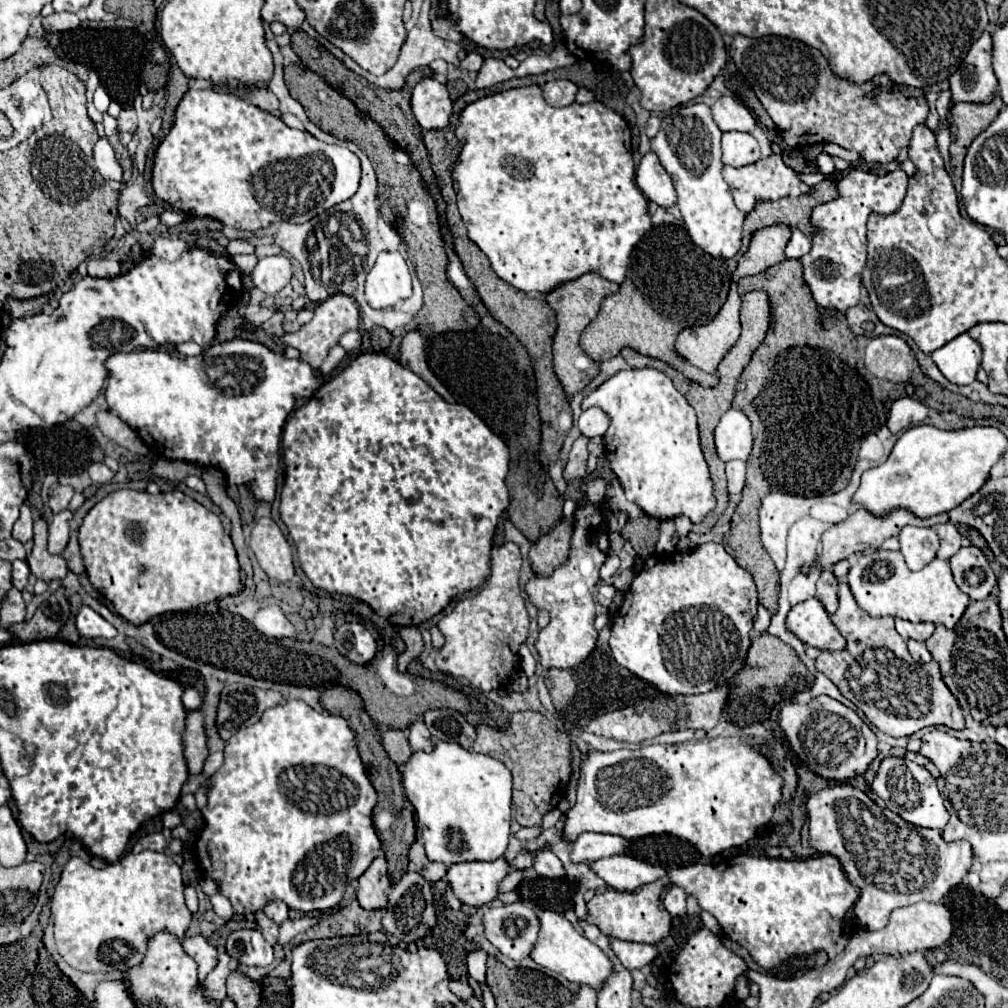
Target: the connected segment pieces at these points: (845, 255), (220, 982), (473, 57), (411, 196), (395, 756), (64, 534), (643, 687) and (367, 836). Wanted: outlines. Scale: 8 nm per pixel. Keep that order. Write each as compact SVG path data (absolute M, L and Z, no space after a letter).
M850 169L836 181L838 197L812 209L812 249L808 255L800 257L800 263L804 281L820 307L846 311L858 303L862 287L860 275L866 265L866 219L870 213L889 215L897 211L906 195L906 183L908 175L900 169L886 173L884 177Z
M222 951L218 955L218 965L202 983L204 985L204 999L212 999L216 1003L222 1003L222 999L226 997L226 979L228 979L230 971L236 967L238 967L238 961L232 959L226 951Z
M468 53L462 61L460 61L460 67L466 69L466 71L478 71L482 67L482 55L480 53Z
M292 63L284 67L284 81L290 95L304 107L308 119L318 125L322 131L332 133L338 139L346 139L356 143L370 159L378 177L378 199L380 199L380 213L384 221L388 221L404 239L408 257L414 263L416 277L424 289L424 305L418 311L414 325L426 329L430 333L446 333L446 331L468 331L468 327L476 327L480 323L476 311L460 297L456 287L446 277L446 251L444 241L440 237L440 223L434 199L430 197L424 181L400 147L390 143L388 135L382 131L378 123L374 123L368 115L360 113L356 105L334 91L320 75L314 71Z
M388 729L388 731L382 735L382 743L384 743L386 753L390 755L390 759L392 759L396 765L404 765L404 763L412 757L412 749L410 749L410 743L408 743L408 737L406 737L404 731Z
M68 509L60 511L54 515L52 523L50 523L50 535L48 535L48 551L60 555L64 551L64 547L68 545L68 535L70 535L70 519L72 513Z
M608 627L598 633L596 651L592 651L592 655L588 655L588 659L584 659L584 663L576 667L576 681L572 677L572 671L568 669L548 669L546 673L546 687L550 691L552 703L556 707L556 713L562 717L566 725L584 727L598 715L616 711L620 707L636 705L642 699L652 699L660 695L656 687L652 687L650 683L644 683L644 679L632 675L628 669L620 667L612 659L612 651L608 647L608 635L610 635Z
M284 701L284 703L264 711L260 721L256 721L252 727L244 727L244 729L236 731L236 735L232 735L232 739L226 741L224 763L214 775L208 777L208 781L210 781L210 787L206 791L208 803L202 809L204 829L200 831L200 835L196 839L198 865L202 867L204 875L210 877L216 883L218 891L230 899L232 909L238 915L256 913L268 901L274 901L274 899L280 899L290 909L298 909L298 911L304 911L304 913L332 909L332 907L336 907L340 903L348 883L358 879L368 869L372 859L380 853L380 839L378 839L378 835L374 831L374 825L372 825L372 809L376 805L378 795L376 795L376 791L374 791L374 787L372 787L372 783L370 783L370 779L368 779L368 775L364 771L362 759L358 755L354 733L350 731L350 727L348 727L344 717L332 715L328 711L318 713L310 705L306 705L304 701Z

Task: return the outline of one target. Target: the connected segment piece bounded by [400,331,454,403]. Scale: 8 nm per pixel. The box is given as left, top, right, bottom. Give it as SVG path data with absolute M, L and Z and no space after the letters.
M416 331L408 333L402 341L402 347L400 347L400 365L404 365L406 369L410 369L418 377L422 377L442 399L446 399L448 403L454 403L454 397L450 395L450 391L428 369L426 355L424 355L424 343L426 343L426 339L420 337L420 333L416 333Z

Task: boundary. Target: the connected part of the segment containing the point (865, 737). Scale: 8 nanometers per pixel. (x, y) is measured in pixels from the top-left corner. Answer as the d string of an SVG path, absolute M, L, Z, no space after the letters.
M820 695L810 703L786 703L780 707L778 725L784 731L790 747L798 759L818 777L828 783L846 783L858 775L864 775L868 765L876 759L876 735L874 731L846 705L840 701Z

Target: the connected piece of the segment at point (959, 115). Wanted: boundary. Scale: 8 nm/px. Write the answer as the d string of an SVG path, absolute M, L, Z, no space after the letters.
M994 97L988 105L976 105L976 103L954 103L952 105L952 125L950 125L950 167L954 175L962 175L962 163L966 157L966 151L976 139L978 133L982 133L992 119L996 119L998 111L1002 107L1002 99Z

